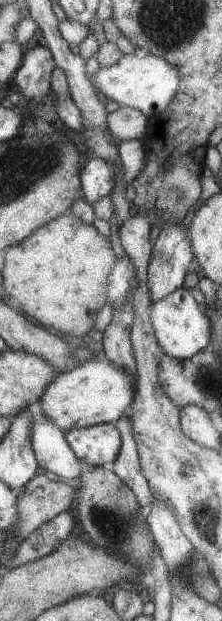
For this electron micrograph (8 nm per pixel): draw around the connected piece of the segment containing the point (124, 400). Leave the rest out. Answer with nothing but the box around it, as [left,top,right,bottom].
[39,353,138,432]

